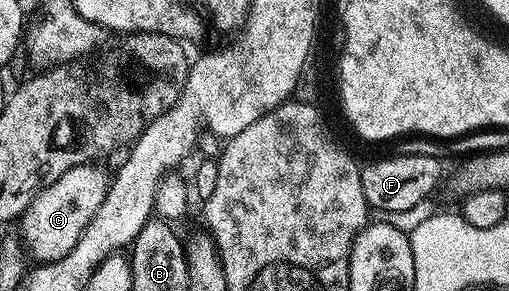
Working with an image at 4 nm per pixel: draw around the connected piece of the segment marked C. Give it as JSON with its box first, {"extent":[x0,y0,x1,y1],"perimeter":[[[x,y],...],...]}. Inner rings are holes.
{"extent":[21,163,109,264],"perimeter":[[[82,163],[69,173],[61,173],[53,185],[42,187],[35,194],[35,200],[27,206],[27,210],[21,216],[26,248],[30,256],[40,264],[57,262],[59,258],[65,257],[77,245],[85,225],[93,220],[93,215],[105,201],[109,175],[102,171],[102,166],[95,163]]]}

